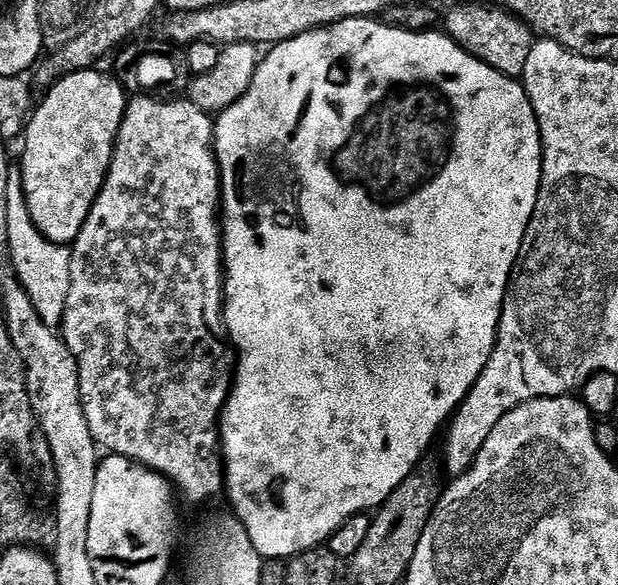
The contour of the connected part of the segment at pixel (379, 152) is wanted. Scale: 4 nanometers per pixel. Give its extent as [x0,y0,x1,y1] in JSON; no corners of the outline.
[215,17,541,559]

